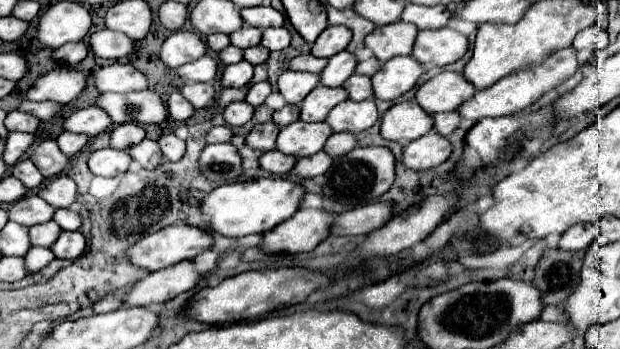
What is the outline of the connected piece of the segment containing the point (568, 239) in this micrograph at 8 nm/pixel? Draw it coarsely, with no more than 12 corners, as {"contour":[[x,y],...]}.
{"contour":[[596,223],[574,225],[560,237],[560,249],[580,251],[598,235]]}

